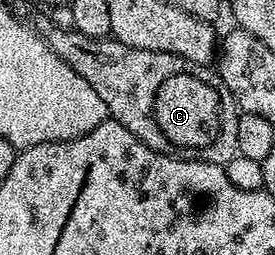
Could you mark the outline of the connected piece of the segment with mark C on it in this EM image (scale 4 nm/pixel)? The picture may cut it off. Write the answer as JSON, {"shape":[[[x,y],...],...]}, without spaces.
{"shape":[[[166,54],[166,58],[169,58],[168,62],[170,62],[170,57],[172,57],[172,64],[166,66],[166,72],[162,74],[162,80],[156,82],[156,88],[154,88],[152,98],[150,98],[150,116],[146,116],[146,118],[150,118],[150,122],[152,122],[152,124],[156,126],[156,130],[160,132],[160,138],[162,138],[162,152],[168,156],[178,156],[182,160],[201,160],[202,162],[206,162],[206,154],[208,154],[208,150],[212,150],[214,144],[222,138],[222,132],[226,130],[226,124],[228,124],[228,110],[226,110],[224,96],[222,96],[222,85],[224,85],[224,83],[222,82],[219,71],[213,70],[209,65],[195,64],[181,56],[171,56],[170,54]]]}

